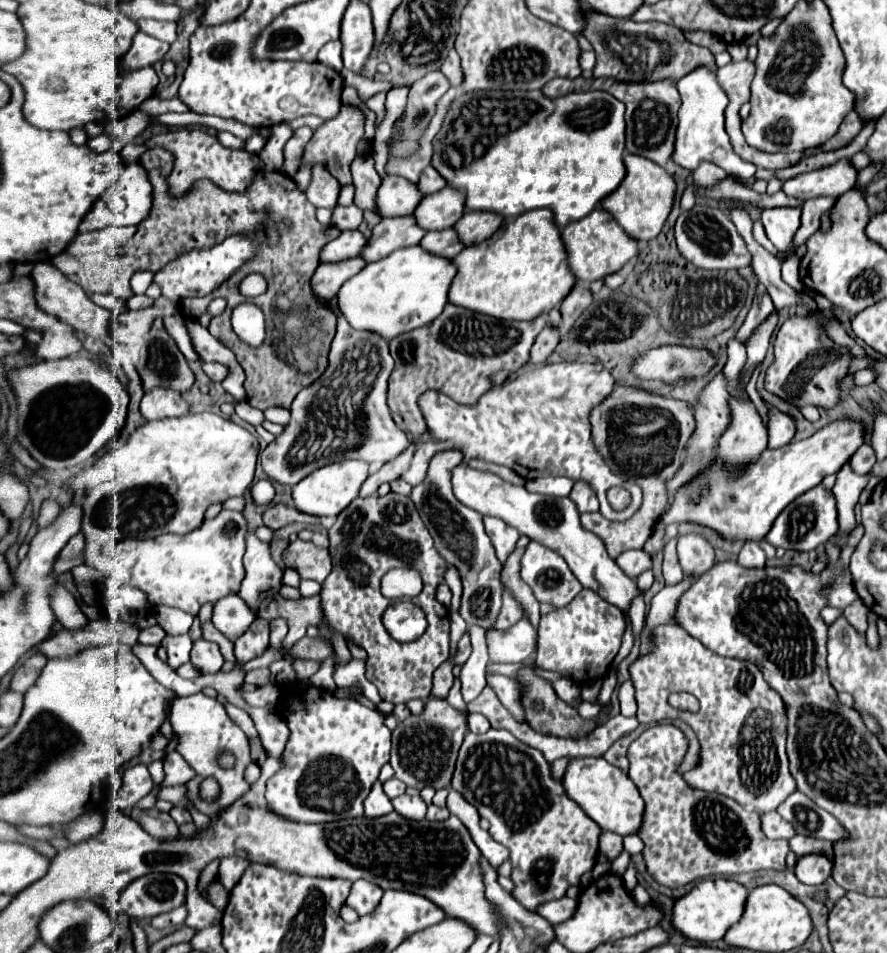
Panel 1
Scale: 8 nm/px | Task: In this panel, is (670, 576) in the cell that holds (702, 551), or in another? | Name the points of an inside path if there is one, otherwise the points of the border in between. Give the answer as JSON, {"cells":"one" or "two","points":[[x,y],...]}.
{"cells":"two","points":[[677,537],[678,558],[681,567],[683,568],[683,571],[685,573]]}

